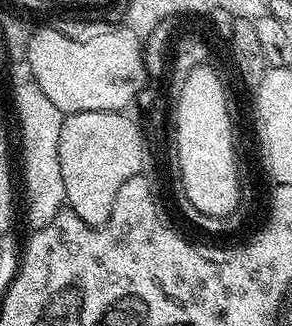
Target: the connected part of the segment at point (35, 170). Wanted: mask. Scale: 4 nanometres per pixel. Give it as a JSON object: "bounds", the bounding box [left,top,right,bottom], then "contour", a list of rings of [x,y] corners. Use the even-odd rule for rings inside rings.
{"bounds":[16,79,65,230],"contour":[[[25,79],[16,89],[16,117],[20,120],[20,145],[24,148],[24,181],[22,177],[22,189],[28,192],[28,226],[29,230],[41,229],[46,227],[46,223],[50,223],[50,219],[54,219],[54,215],[58,215],[65,208],[64,188],[62,187],[62,167],[58,163],[58,131],[62,131],[62,123],[65,114],[60,112],[58,107],[54,107],[54,103],[50,103],[50,99],[46,99],[46,95],[42,92],[42,87],[38,87],[38,83],[31,79]]]}

